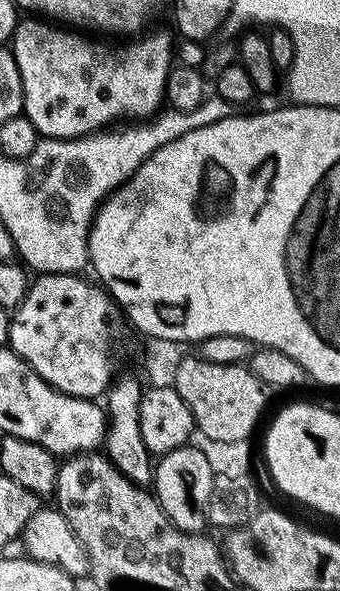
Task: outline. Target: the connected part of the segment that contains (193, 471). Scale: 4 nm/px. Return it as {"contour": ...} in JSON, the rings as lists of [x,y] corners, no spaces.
{"contour":[[[194,445],[178,447],[158,456],[153,467],[153,494],[174,527],[198,535],[208,526],[209,493],[213,493],[216,474],[216,468],[211,468],[210,457]]]}

